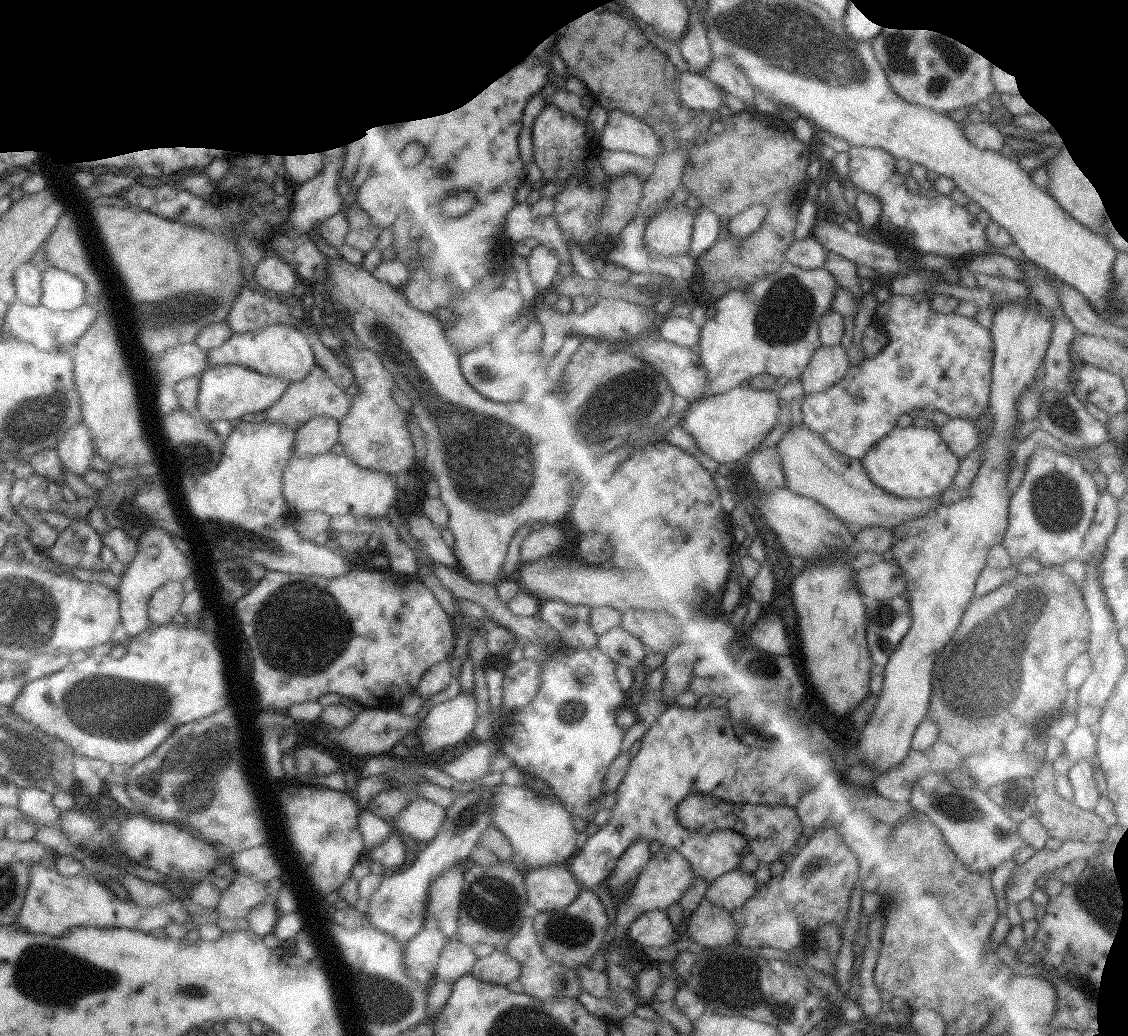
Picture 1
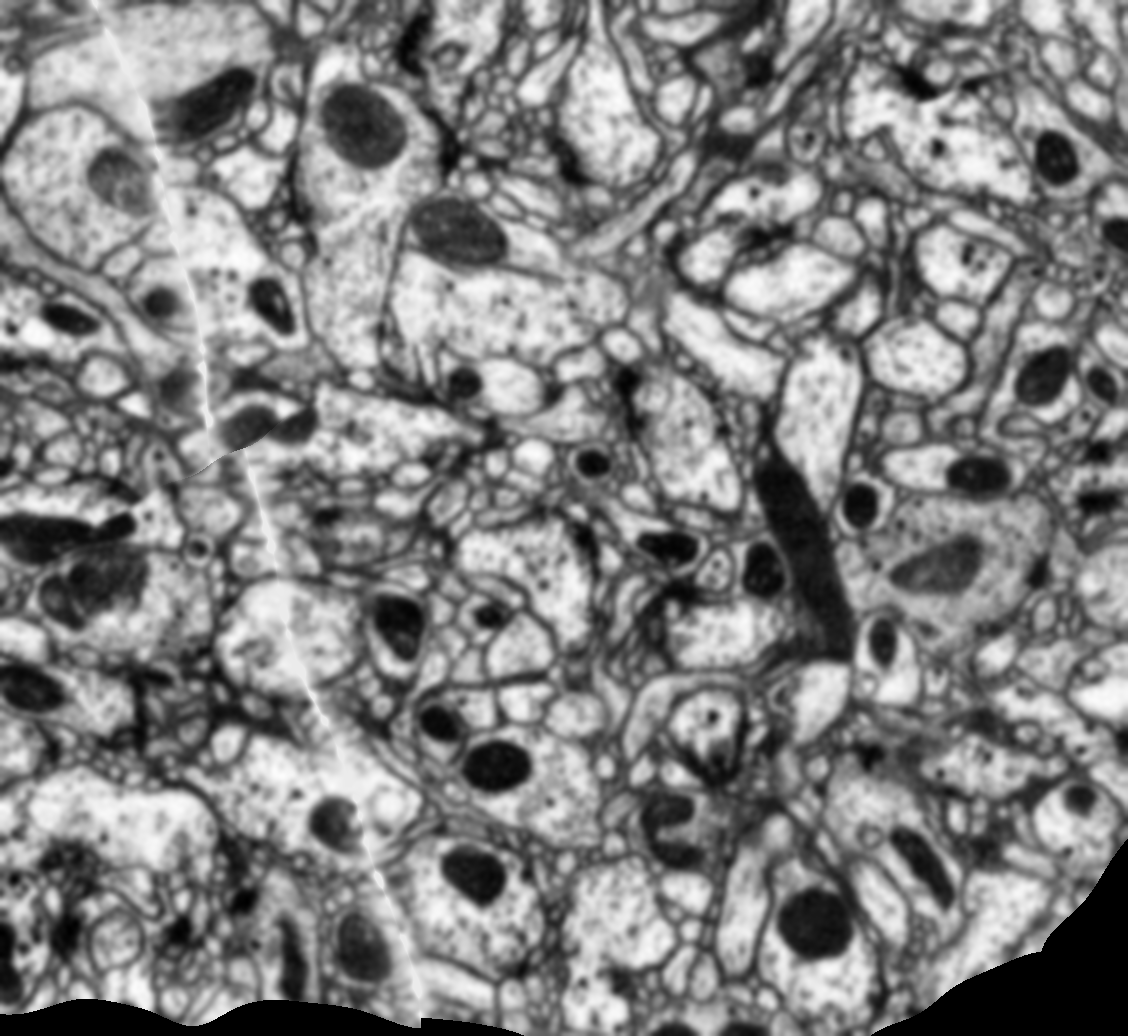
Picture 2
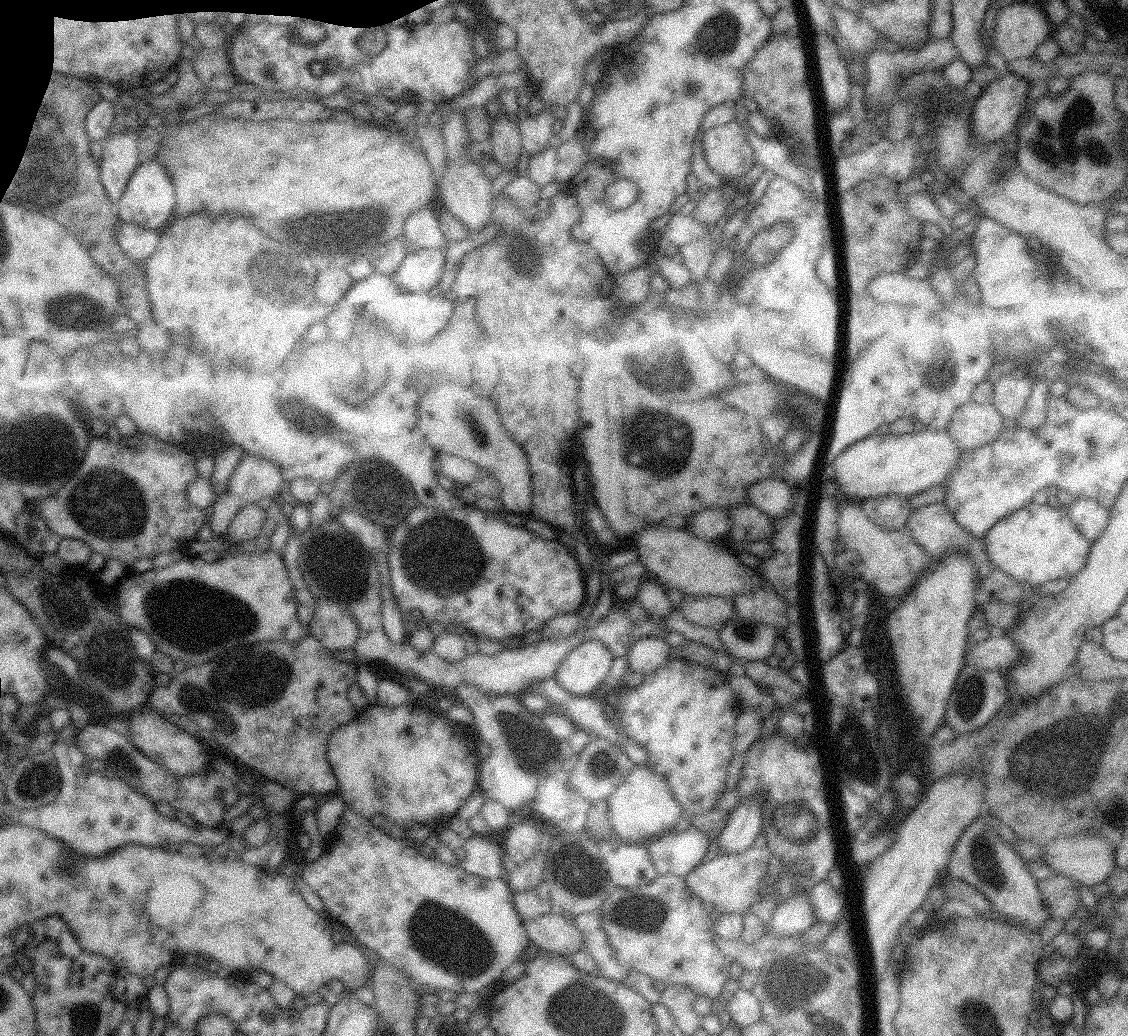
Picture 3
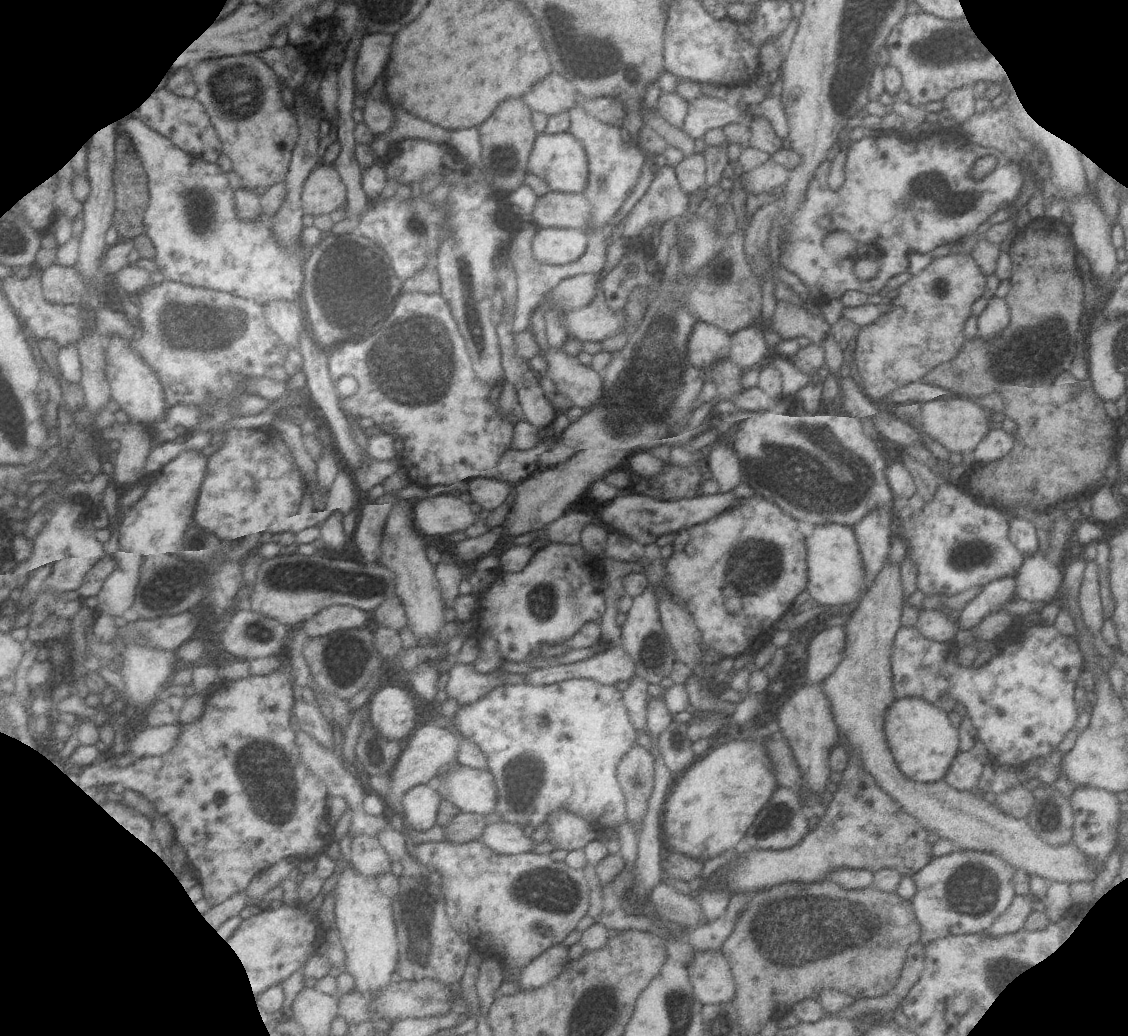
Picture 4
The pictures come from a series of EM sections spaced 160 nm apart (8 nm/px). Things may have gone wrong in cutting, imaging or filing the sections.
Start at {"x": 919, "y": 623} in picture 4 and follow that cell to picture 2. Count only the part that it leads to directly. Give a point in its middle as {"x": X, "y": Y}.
{"x": 840, "y": 236}

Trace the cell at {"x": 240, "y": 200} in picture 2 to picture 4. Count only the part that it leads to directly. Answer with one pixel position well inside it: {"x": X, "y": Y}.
{"x": 560, "y": 161}

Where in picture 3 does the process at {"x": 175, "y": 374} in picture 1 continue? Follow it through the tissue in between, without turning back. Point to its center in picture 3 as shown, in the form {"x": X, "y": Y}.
{"x": 330, "y": 285}

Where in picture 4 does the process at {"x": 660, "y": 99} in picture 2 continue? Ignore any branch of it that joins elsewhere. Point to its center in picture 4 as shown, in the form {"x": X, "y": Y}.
{"x": 957, "y": 425}

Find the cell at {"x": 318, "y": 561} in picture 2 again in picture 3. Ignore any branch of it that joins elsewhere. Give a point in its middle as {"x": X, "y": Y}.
{"x": 336, "y": 568}

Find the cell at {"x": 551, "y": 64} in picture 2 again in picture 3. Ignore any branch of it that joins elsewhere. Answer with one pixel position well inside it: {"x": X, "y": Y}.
{"x": 698, "y": 255}

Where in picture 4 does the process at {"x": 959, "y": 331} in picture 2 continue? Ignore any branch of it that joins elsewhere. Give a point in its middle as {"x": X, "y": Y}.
{"x": 963, "y": 775}

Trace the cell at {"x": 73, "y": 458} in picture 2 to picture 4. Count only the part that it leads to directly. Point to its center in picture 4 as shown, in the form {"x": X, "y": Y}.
{"x": 324, "y": 193}

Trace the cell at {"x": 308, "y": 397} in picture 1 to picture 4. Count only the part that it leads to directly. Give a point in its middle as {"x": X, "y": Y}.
{"x": 557, "y": 210}

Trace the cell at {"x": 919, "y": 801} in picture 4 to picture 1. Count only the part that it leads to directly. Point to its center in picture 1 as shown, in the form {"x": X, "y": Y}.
{"x": 813, "y": 470}

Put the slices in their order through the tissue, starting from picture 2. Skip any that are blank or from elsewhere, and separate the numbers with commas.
2, 3, 1, 4

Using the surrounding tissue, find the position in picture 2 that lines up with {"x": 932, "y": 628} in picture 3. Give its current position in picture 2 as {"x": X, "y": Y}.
{"x": 812, "y": 444}

